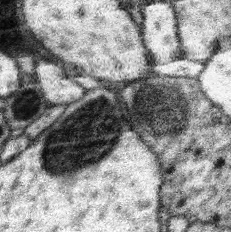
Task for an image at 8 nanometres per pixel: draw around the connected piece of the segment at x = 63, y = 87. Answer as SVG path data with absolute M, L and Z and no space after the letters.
M39 60L37 62L36 76L45 96L53 105L73 104L85 98L87 88L83 88L72 78L67 76L65 68L59 62Z

